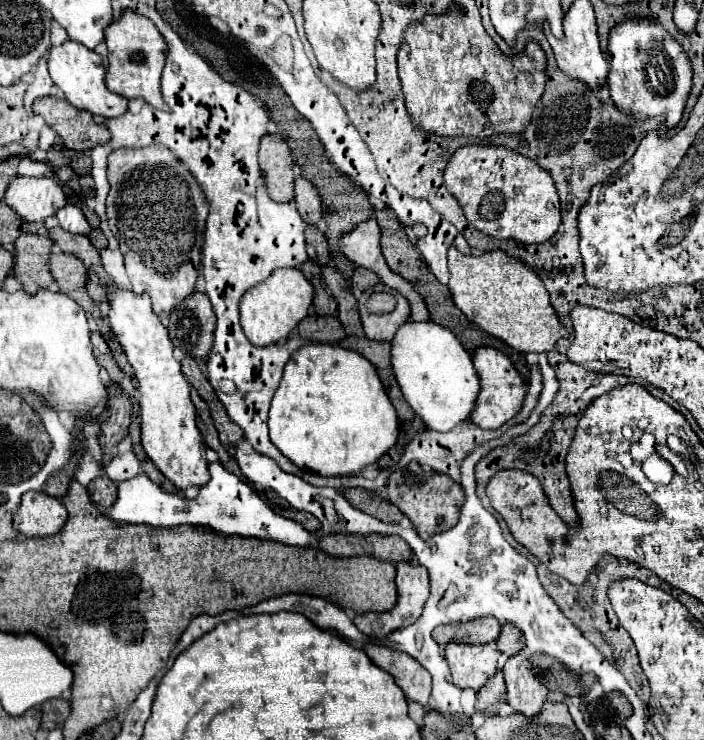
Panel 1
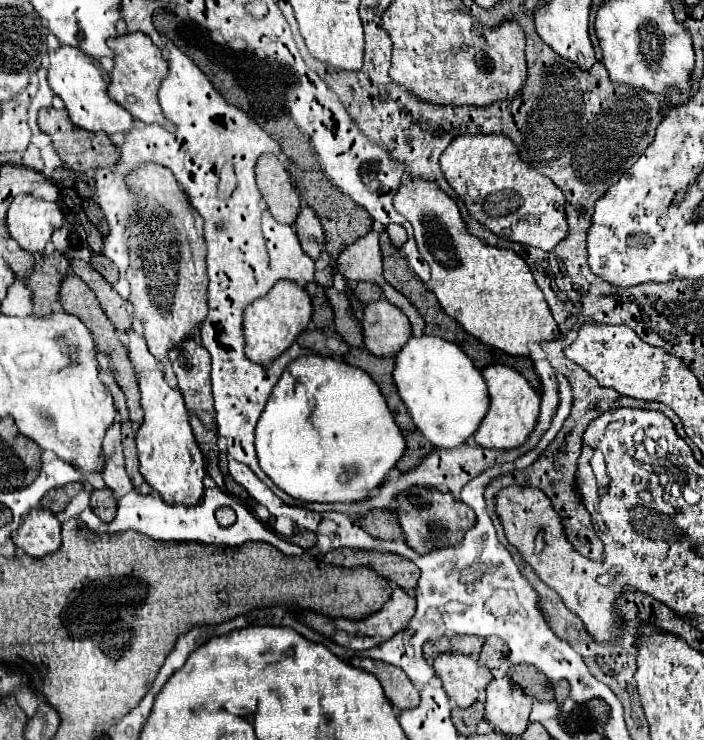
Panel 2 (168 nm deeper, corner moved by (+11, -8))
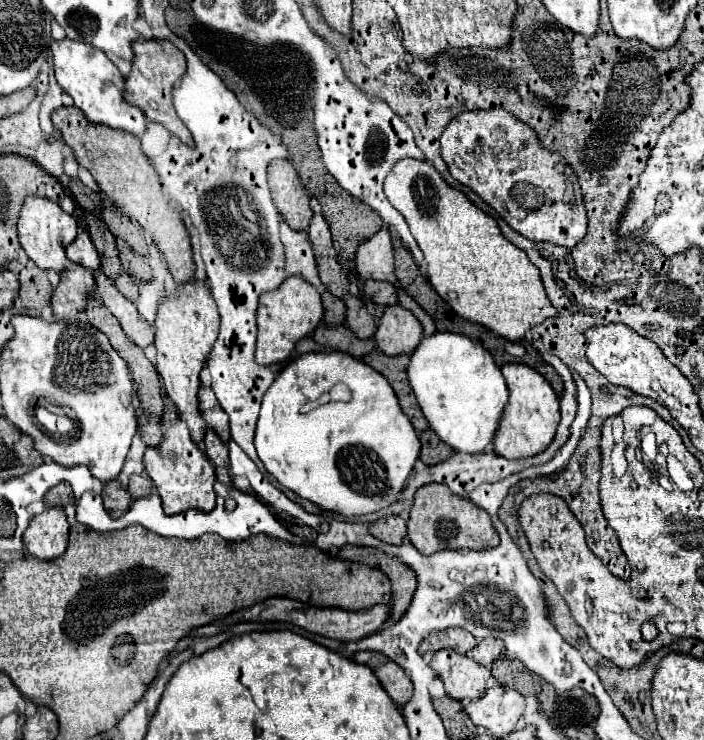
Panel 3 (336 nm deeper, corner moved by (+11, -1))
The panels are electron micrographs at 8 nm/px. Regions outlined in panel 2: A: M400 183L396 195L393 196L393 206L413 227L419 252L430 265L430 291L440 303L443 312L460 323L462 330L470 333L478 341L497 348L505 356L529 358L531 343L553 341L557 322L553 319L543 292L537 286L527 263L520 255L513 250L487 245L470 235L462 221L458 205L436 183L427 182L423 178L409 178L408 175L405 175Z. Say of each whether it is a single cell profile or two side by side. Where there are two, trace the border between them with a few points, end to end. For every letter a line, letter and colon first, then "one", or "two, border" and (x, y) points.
A: one

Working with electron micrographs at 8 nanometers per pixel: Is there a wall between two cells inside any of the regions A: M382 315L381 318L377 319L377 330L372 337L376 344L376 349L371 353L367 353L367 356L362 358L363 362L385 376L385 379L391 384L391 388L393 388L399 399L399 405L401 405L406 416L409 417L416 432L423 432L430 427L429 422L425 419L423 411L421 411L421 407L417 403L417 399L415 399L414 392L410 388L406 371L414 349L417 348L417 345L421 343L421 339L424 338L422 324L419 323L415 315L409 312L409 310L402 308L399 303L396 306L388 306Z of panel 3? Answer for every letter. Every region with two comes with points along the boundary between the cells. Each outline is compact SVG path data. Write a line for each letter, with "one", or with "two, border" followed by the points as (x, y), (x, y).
A: two, border (376, 349), (387, 355), (405, 354), (410, 356)

